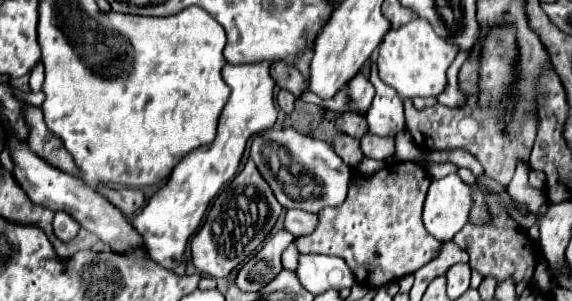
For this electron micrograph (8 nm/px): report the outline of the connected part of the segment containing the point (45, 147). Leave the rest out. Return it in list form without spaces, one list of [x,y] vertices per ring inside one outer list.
[[[26,107],[24,113],[32,127],[32,133],[28,139],[28,145],[32,147],[32,151],[38,157],[42,157],[46,163],[50,163],[52,167],[74,175],[76,165],[72,165],[72,157],[68,157],[68,151],[64,149],[64,143],[60,141],[60,137],[56,137],[52,131],[48,131],[48,127],[42,119],[42,111],[38,107]]]

